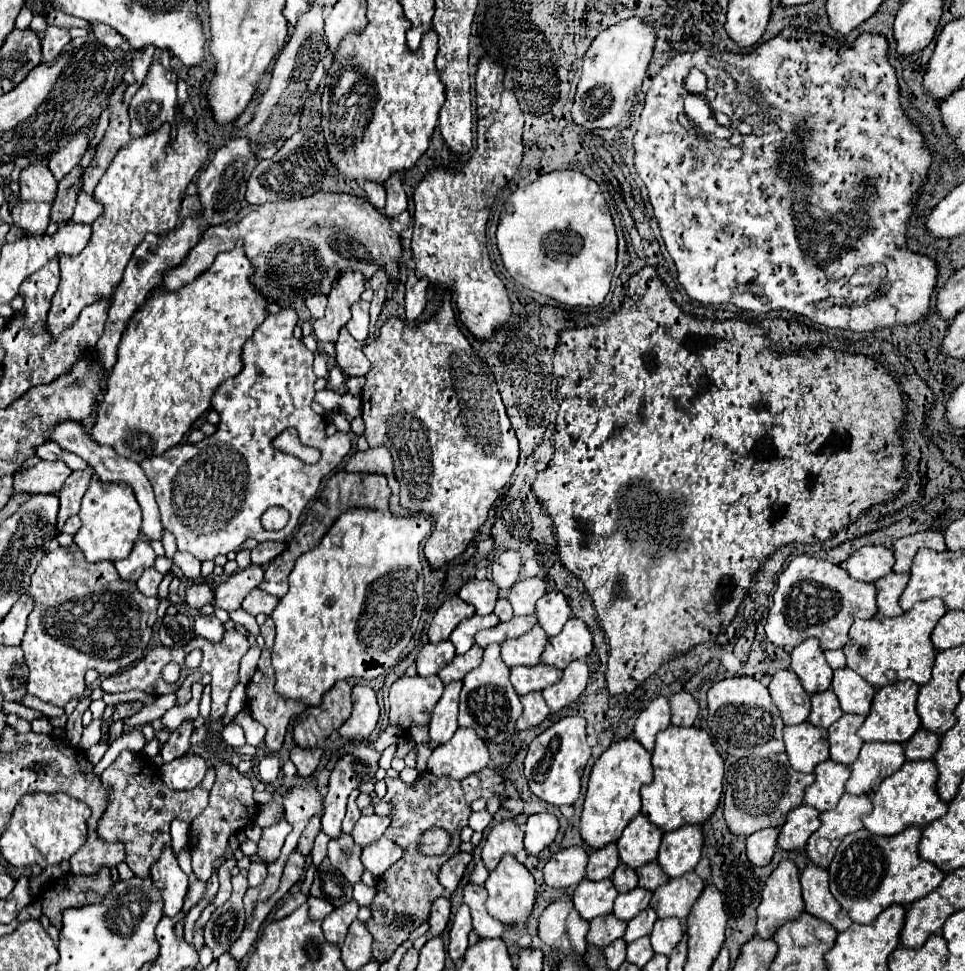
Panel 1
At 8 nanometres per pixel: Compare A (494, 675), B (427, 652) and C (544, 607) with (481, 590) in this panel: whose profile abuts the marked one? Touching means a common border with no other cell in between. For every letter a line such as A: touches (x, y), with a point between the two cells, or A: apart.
A: apart
B: apart
C: apart

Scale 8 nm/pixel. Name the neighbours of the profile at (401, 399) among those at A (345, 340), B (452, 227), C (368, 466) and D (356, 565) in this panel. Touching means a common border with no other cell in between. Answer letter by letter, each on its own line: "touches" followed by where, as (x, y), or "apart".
A: touches (367, 359)
B: touches (451, 299)
C: touches (389, 452)
D: touches (422, 515)

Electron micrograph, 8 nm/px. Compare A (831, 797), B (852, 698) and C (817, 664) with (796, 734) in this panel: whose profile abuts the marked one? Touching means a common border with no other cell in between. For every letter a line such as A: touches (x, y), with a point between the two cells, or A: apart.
A: touches (820, 762)
B: apart
C: apart

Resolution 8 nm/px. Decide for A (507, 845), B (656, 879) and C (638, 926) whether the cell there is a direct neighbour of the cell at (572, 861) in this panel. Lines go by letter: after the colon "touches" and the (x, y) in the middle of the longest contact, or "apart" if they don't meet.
A: apart
B: apart
C: apart

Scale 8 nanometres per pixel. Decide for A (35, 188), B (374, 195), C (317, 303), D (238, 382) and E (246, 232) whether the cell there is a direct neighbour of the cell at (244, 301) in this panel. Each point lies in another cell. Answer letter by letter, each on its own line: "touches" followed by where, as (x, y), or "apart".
A: apart
B: apart
C: apart
D: touches (240, 359)
E: touches (213, 263)

